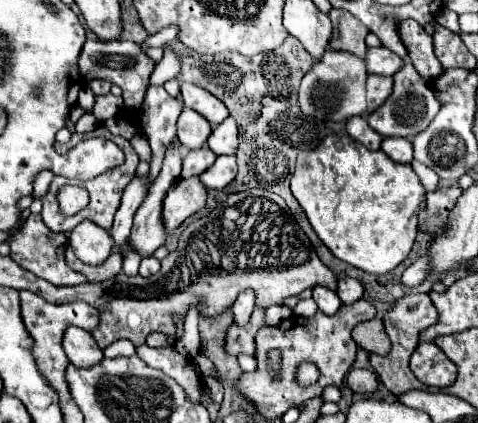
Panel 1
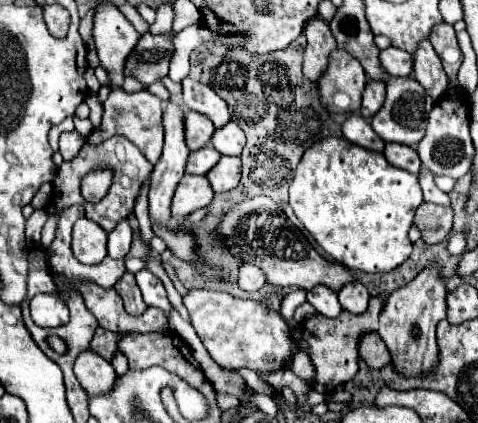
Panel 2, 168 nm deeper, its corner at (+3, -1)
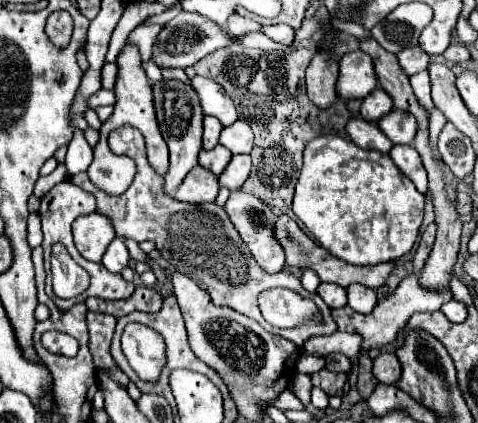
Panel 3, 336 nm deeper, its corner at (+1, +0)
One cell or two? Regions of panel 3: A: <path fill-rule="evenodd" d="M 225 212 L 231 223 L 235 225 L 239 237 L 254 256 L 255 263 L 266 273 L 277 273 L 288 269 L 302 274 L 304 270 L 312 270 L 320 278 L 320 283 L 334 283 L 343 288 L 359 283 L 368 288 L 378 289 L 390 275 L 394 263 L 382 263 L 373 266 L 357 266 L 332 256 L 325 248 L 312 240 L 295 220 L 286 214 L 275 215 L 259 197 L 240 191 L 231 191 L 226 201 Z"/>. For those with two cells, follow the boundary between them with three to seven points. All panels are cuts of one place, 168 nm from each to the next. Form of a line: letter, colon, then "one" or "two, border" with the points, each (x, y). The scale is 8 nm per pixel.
A: two, border (277, 216), (273, 224), (273, 236), (282, 249), (284, 268)

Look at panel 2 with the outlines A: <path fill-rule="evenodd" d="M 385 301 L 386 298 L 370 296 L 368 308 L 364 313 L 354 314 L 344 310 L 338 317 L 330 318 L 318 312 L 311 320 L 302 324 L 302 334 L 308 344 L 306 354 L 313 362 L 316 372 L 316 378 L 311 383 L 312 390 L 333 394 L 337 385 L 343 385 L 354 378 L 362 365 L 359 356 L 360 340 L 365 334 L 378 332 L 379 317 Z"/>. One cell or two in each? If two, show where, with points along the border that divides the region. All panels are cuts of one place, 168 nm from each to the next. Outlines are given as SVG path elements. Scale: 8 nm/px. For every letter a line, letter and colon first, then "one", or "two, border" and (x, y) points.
A: one

